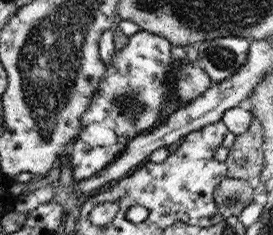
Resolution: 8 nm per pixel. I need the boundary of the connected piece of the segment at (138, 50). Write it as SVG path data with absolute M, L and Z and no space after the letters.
M139 30L128 39L125 49L115 49L114 59L107 63L98 93L82 117L79 136L72 142L70 169L76 181L95 177L109 167L118 153L134 139L163 123L163 109L167 111L171 95L175 96L173 82L172 42L159 34Z

